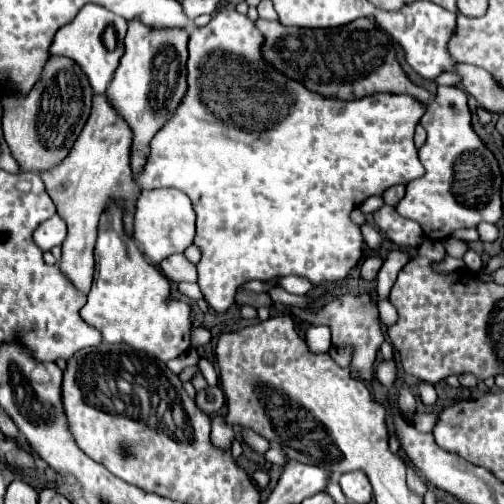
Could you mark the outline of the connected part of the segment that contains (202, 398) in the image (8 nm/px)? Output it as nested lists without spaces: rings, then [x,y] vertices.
[[[207,387],[205,391],[199,391],[199,393],[197,393],[195,403],[197,403],[197,407],[199,407],[203,413],[211,415],[211,413],[217,413],[217,411],[223,407],[225,395],[223,395],[223,391],[221,391],[219,387]]]

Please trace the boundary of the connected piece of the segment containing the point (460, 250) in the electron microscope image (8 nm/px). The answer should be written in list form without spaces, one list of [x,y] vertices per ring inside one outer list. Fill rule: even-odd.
[[[451,237],[443,241],[443,247],[445,247],[447,255],[457,257],[457,259],[463,259],[463,255],[467,253],[467,245],[463,241],[457,241],[457,239],[451,239]]]

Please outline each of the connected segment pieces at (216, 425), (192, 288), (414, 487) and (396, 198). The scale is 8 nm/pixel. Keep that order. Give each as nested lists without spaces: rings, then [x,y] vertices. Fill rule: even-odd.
[[[213,417],[213,429],[211,429],[211,443],[213,447],[221,451],[231,451],[231,443],[235,441],[233,429],[225,423],[223,417]]]
[[[179,283],[179,291],[181,291],[185,297],[189,297],[191,301],[199,301],[199,299],[203,299],[201,289],[199,289],[197,283]]]
[[[411,467],[407,469],[407,485],[409,485],[409,489],[411,489],[413,493],[417,493],[417,495],[421,495],[421,497],[423,497],[423,495],[427,493],[427,489],[429,489],[429,487],[425,485],[425,481],[423,481]]]
[[[395,185],[390,187],[382,195],[386,204],[395,206],[405,195],[405,185]]]

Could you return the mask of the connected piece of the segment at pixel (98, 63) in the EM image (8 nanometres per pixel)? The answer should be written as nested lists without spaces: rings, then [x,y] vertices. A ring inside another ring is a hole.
[[[85,5],[71,23],[67,23],[65,27],[61,27],[57,31],[57,35],[55,35],[55,39],[53,39],[51,47],[49,47],[49,57],[51,55],[65,55],[65,57],[73,59],[81,67],[81,71],[85,71],[85,75],[87,75],[87,79],[89,79],[89,83],[93,87],[93,93],[103,95],[107,85],[113,79],[115,69],[119,67],[119,59],[121,59],[123,47],[125,47],[123,45],[125,33],[127,33],[127,23],[121,17],[109,13],[107,9],[103,9],[99,5]],[[109,25],[113,27],[115,37],[117,37],[117,47],[113,51],[107,51],[105,45],[103,45],[103,33],[105,33],[105,29]]]

